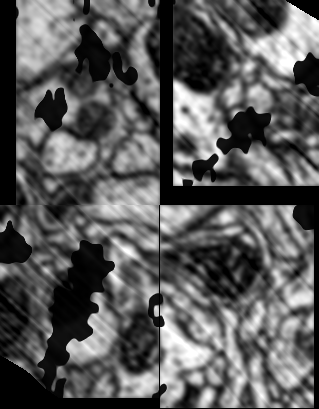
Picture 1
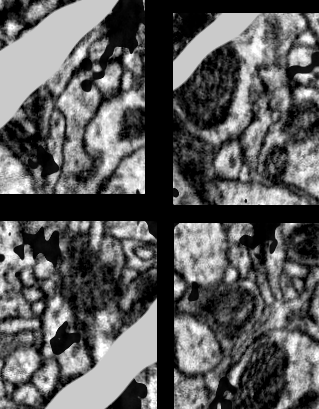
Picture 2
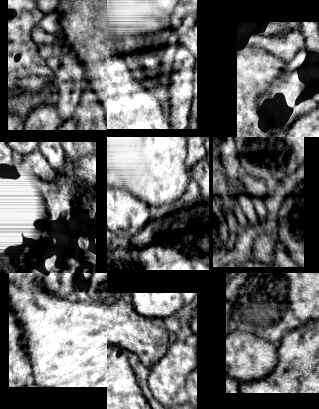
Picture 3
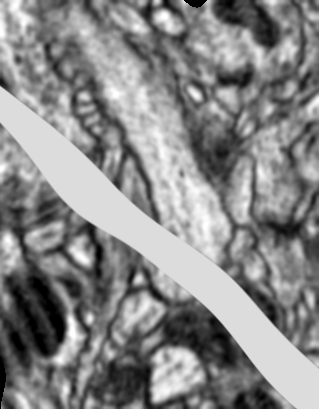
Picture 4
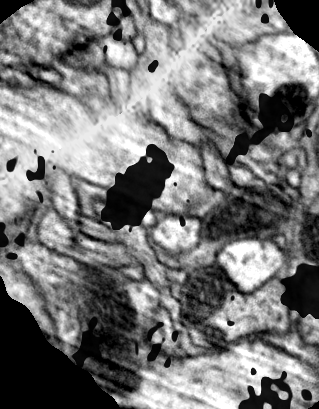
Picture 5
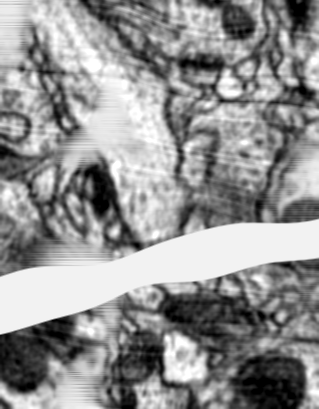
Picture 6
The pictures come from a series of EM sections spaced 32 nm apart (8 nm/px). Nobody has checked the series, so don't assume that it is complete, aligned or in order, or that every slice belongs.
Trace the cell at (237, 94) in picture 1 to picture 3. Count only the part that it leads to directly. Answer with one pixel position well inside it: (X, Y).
(36, 164)

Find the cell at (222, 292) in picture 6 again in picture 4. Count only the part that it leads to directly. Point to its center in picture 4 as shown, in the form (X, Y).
(255, 267)

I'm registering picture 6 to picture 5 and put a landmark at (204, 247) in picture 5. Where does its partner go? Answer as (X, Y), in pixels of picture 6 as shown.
(159, 318)

